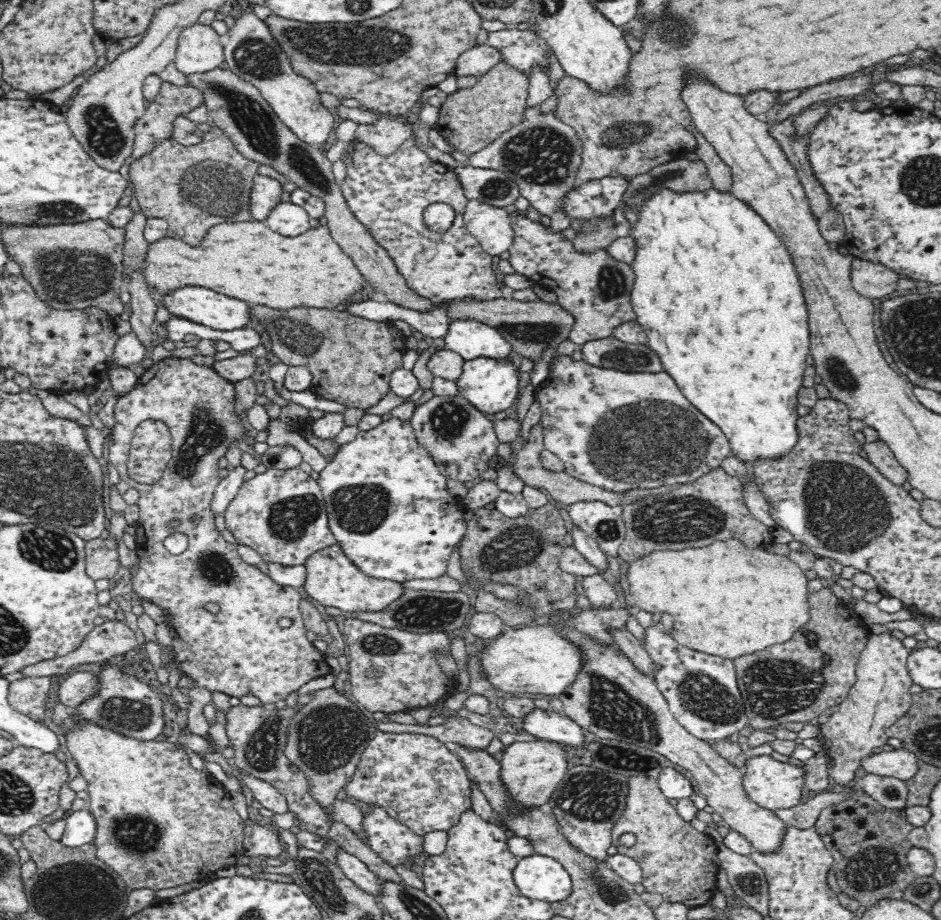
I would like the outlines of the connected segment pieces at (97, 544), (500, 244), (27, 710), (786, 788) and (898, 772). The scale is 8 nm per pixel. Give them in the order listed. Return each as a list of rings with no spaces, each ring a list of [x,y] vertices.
[[[111,537],[90,539],[85,544],[85,571],[95,581],[113,578],[120,569],[118,544]]]
[[[468,201],[463,221],[470,234],[492,256],[506,252],[513,242],[510,209],[490,206],[478,201]]]
[[[22,677],[8,684],[8,704],[35,721],[44,720],[51,677]]]
[[[770,755],[756,756],[744,763],[743,786],[747,796],[762,808],[776,812],[800,803],[802,790],[805,789],[806,771],[786,762],[778,762]]]
[[[906,750],[880,752],[862,760],[861,772],[880,774],[884,777],[898,778],[904,784],[914,778],[920,766],[916,755]]]

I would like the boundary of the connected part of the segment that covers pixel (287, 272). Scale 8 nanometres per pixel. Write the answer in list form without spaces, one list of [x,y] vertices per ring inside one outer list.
[[[262,221],[216,224],[208,230],[200,246],[188,246],[178,238],[162,238],[158,242],[148,242],[144,264],[140,268],[148,289],[166,298],[180,288],[206,286],[210,290],[218,290],[220,294],[226,294],[251,306],[266,306],[271,310],[292,310],[298,306],[344,310],[344,304],[348,302],[346,298],[360,292],[364,284],[363,276],[354,276],[354,261],[350,260],[342,252],[342,248],[334,242],[327,225],[311,228],[296,238],[284,238]]]

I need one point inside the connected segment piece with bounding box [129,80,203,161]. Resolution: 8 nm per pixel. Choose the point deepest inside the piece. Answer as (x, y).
(156, 124)

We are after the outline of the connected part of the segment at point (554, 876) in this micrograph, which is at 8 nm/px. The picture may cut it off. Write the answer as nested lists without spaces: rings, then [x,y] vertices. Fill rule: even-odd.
[[[538,854],[519,859],[513,881],[523,896],[550,904],[564,901],[573,888],[570,875],[556,859]]]

